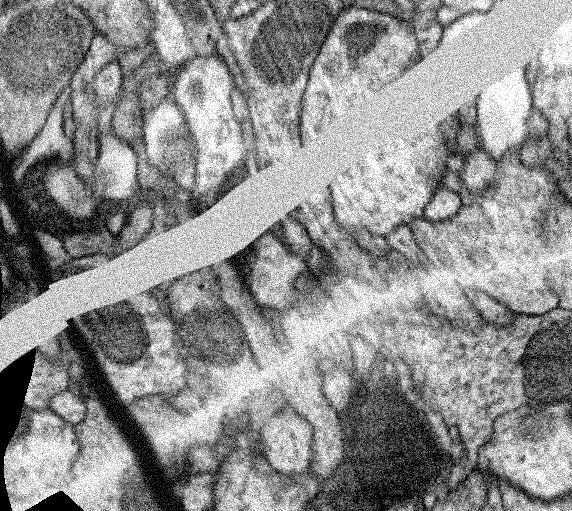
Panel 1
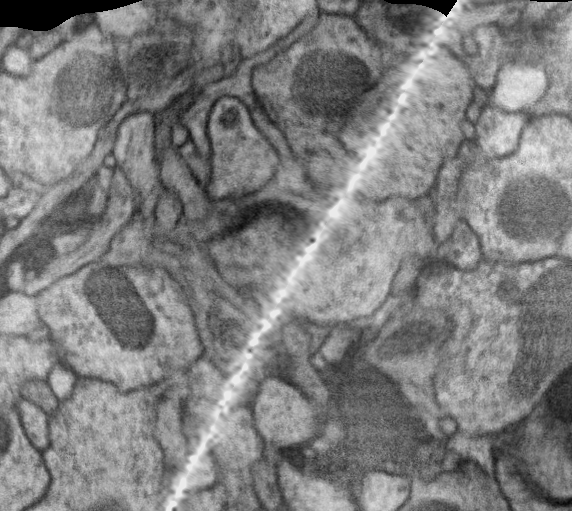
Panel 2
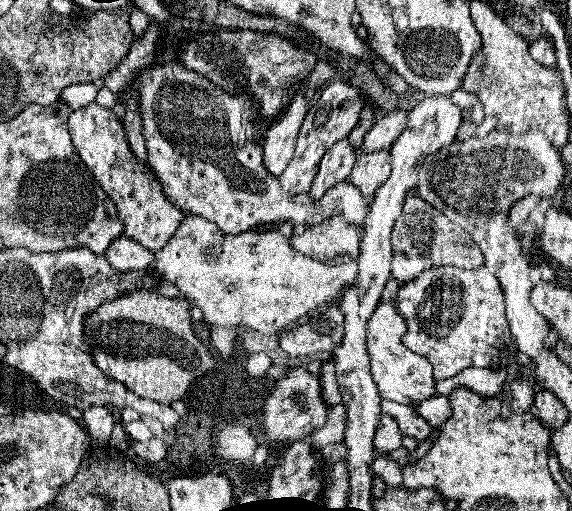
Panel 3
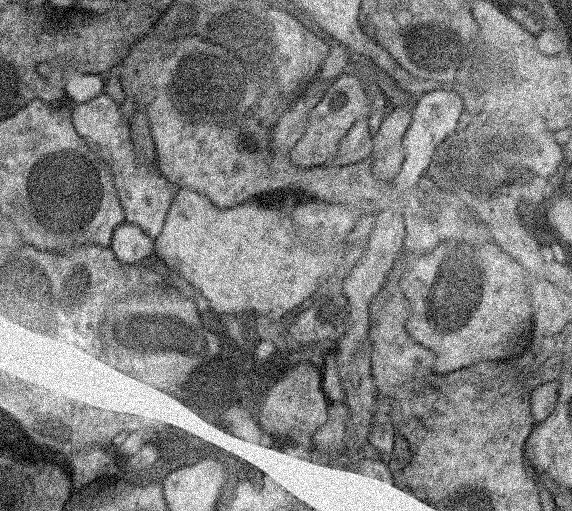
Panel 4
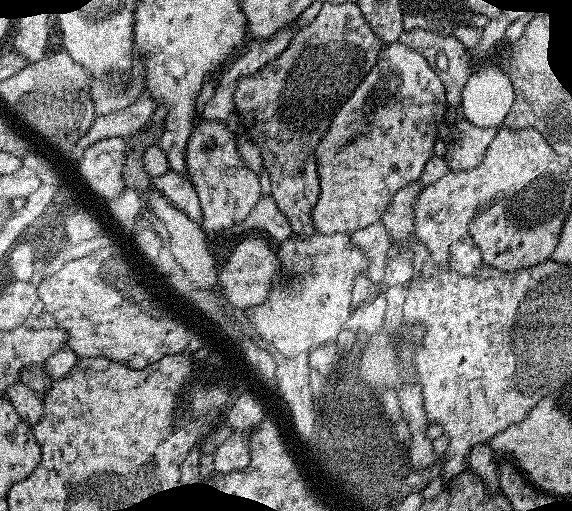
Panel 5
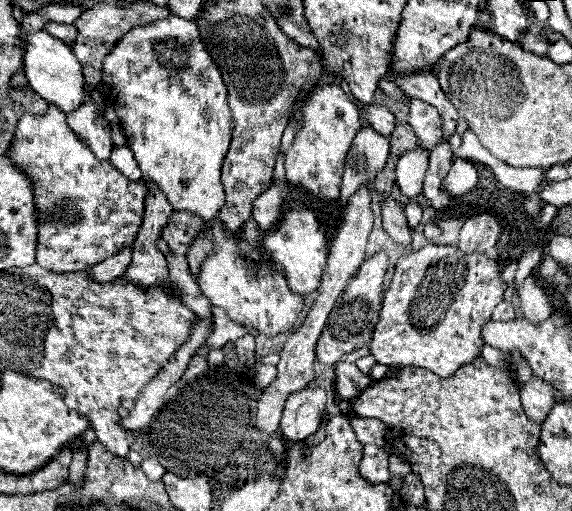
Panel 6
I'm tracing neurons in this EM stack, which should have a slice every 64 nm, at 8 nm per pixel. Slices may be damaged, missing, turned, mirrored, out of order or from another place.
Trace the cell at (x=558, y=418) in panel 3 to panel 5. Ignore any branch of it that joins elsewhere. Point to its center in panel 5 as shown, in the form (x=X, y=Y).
(x=28, y=402)

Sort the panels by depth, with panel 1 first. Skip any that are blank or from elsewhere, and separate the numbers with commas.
1, 6, 5, 2, 4, 3

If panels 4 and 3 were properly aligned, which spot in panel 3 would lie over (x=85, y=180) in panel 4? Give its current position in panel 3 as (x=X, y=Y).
(x=79, y=189)

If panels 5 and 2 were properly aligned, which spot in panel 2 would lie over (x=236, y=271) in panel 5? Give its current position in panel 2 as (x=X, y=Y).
(x=250, y=247)

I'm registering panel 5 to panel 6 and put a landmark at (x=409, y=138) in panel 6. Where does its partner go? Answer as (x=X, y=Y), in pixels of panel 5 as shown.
(x=126, y=176)

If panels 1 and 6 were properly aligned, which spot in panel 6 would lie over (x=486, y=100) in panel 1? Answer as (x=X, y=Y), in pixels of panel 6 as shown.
(x=69, y=63)

